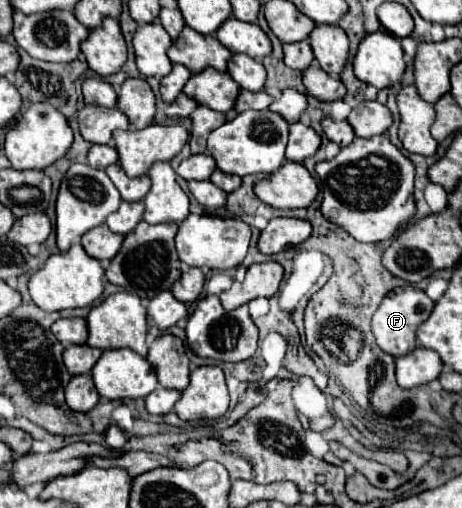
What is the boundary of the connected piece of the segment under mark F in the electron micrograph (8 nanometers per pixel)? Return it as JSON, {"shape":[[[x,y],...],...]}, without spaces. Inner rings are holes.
{"shape":[[[413,285],[391,291],[373,315],[371,327],[373,327],[373,335],[377,339],[377,345],[393,357],[409,355],[409,351],[415,351],[415,347],[417,347],[417,339],[415,339],[417,327],[419,327],[421,321],[425,321],[431,315],[433,307],[435,307],[435,303],[421,289],[415,289]]]}

